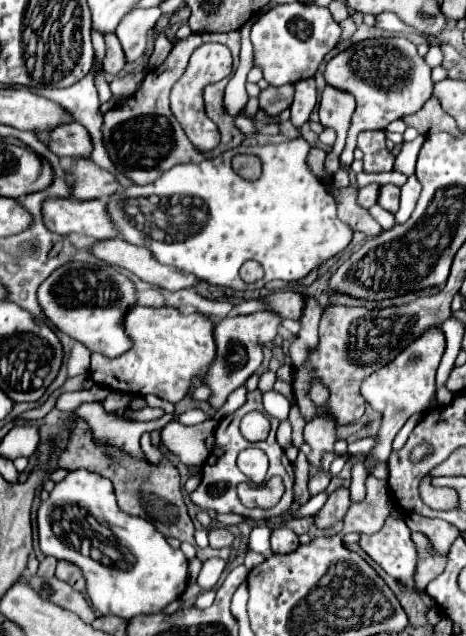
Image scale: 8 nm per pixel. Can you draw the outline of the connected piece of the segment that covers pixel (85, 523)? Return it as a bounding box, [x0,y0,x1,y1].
[36,470,188,620]

